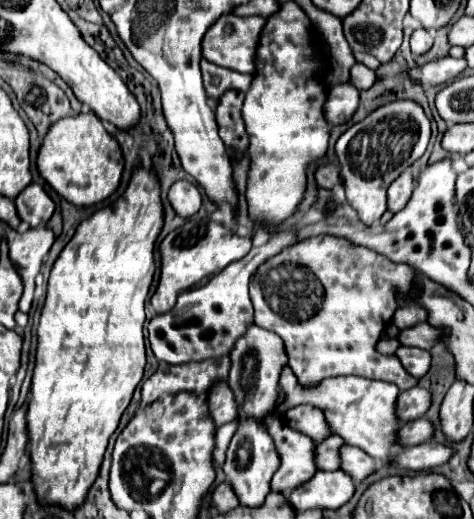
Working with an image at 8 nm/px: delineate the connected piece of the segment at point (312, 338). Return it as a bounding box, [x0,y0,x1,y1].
[250,236,418,390]

